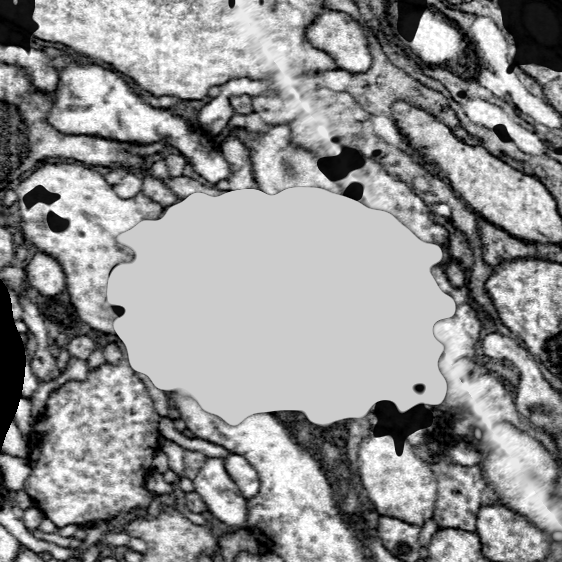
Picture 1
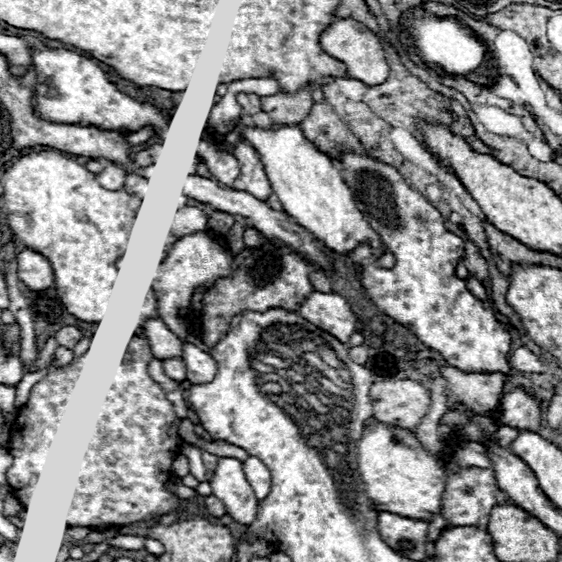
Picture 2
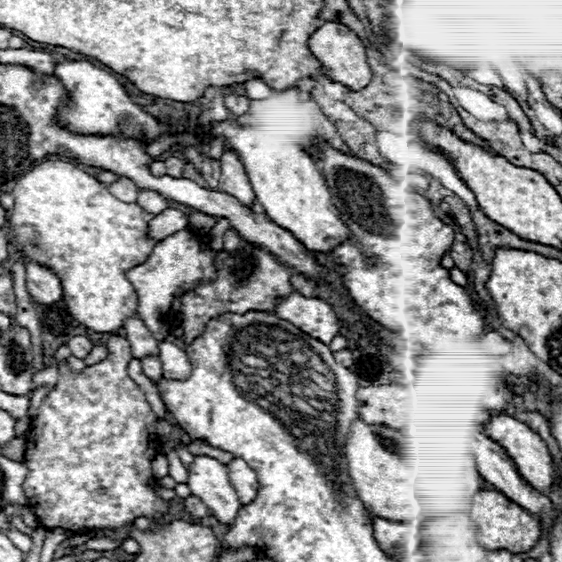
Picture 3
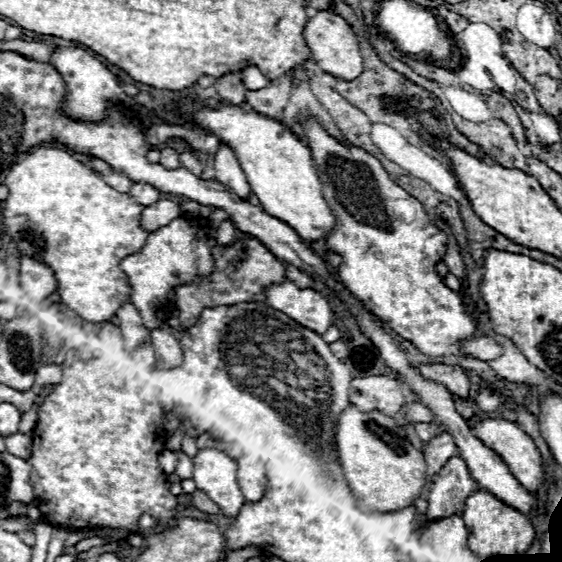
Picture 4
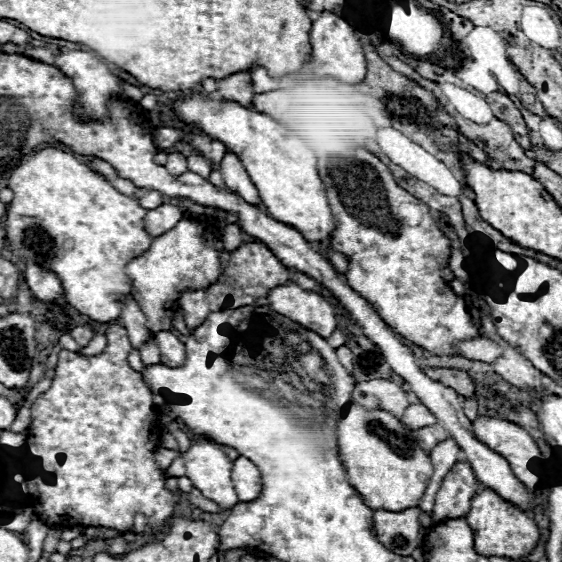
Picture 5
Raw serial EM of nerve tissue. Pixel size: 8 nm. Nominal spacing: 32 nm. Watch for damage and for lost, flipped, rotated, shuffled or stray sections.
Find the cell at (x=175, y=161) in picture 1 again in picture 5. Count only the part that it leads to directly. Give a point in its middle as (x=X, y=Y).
(x=177, y=164)

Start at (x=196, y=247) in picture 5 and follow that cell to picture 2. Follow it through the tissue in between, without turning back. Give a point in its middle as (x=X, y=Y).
(x=198, y=261)

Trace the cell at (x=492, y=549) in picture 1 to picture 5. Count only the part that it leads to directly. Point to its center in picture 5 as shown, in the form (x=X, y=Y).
(x=502, y=530)

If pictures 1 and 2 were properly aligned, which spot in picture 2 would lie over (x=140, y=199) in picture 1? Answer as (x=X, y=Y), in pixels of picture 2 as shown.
(x=124, y=190)

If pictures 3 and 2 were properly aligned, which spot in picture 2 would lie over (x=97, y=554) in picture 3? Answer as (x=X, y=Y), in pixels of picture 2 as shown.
(x=117, y=554)

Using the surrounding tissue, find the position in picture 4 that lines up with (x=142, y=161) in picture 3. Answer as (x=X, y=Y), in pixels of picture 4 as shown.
(x=136, y=151)

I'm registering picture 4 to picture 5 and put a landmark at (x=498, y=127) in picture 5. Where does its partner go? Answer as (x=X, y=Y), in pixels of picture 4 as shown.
(x=492, y=124)

